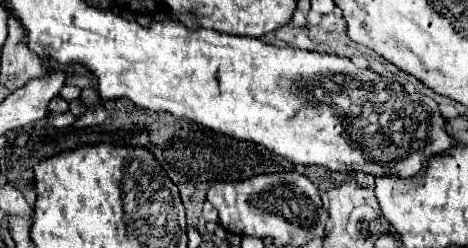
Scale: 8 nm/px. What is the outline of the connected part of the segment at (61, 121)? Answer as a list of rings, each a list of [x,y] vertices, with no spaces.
[[[50,112],[50,114],[48,114],[48,122],[50,122],[54,128],[66,128],[66,126],[70,126],[74,120],[76,120],[76,116],[72,116],[70,112],[66,112],[66,114],[54,114],[54,112]]]

